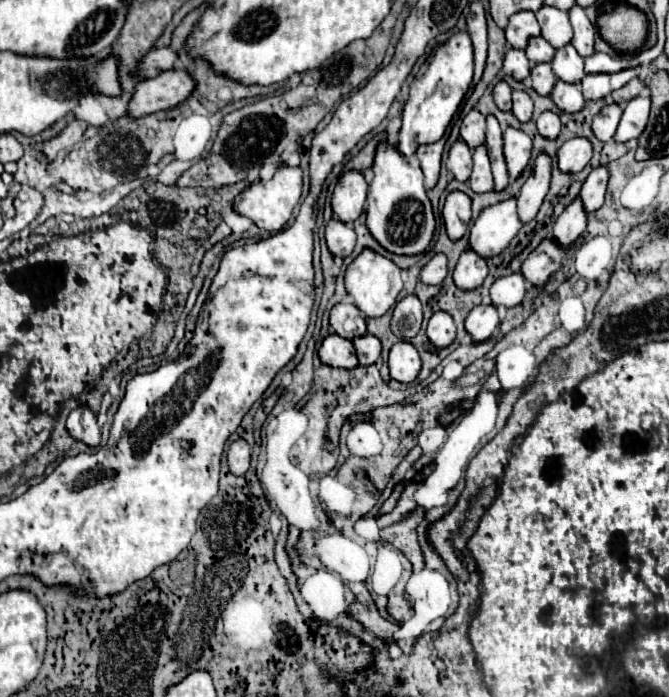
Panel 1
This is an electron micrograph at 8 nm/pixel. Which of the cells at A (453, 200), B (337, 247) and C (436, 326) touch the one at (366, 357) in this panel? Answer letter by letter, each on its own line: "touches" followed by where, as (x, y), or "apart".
A: apart
B: apart
C: apart

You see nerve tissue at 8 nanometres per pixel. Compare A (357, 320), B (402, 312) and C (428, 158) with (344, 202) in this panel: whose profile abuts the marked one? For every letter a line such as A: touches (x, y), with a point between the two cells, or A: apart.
A: apart
B: apart
C: apart

